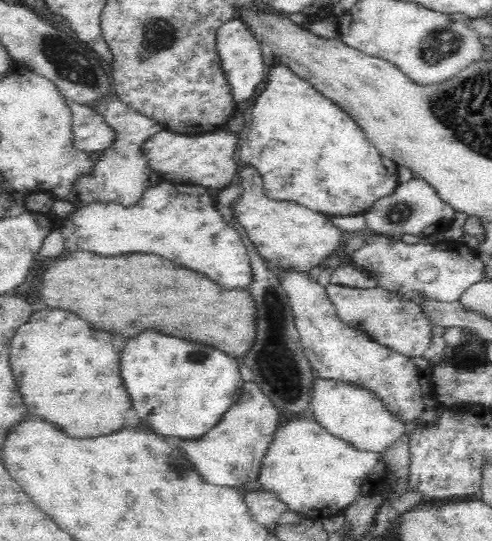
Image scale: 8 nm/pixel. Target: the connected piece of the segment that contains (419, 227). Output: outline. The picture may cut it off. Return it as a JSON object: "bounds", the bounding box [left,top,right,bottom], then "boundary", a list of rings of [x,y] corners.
{"bounds":[366,178,456,237],"boundary":[[[412,178],[408,182],[400,182],[393,194],[378,199],[366,212],[366,231],[400,237],[402,234],[436,235],[444,232],[452,225],[456,211],[446,205],[436,190],[422,178]]]}

